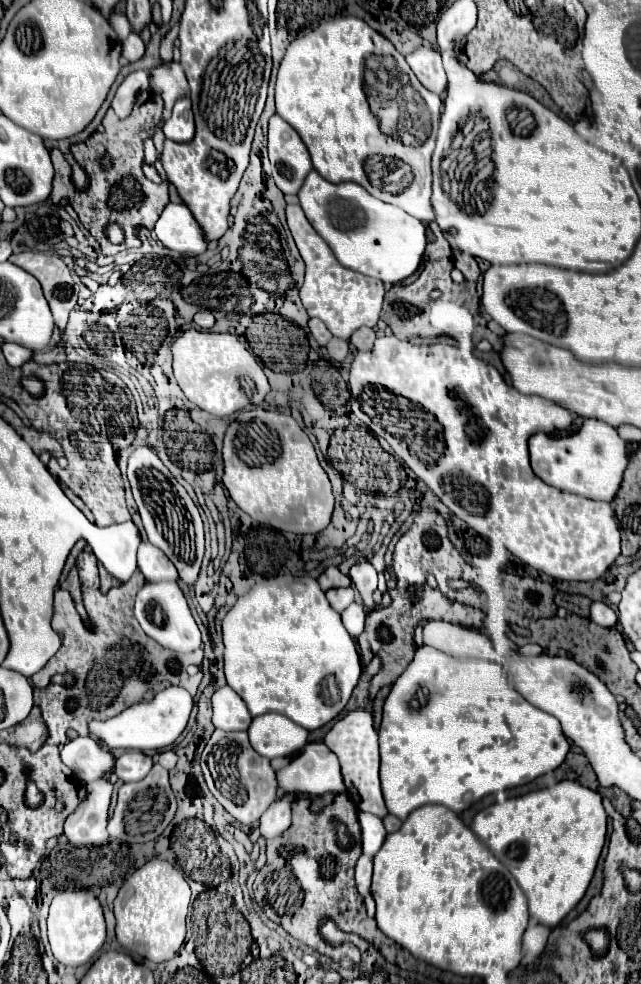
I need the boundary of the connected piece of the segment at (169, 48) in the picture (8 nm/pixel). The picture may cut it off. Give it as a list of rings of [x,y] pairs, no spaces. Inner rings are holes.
[[[177,26],[171,28],[171,32],[161,42],[161,62],[169,64],[173,60],[173,40],[177,38]]]

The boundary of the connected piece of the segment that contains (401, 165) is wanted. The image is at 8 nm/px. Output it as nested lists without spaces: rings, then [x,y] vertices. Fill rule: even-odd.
[[[355,16],[337,18],[321,24],[317,30],[301,38],[295,38],[289,44],[279,66],[275,104],[277,104],[277,114],[299,132],[301,140],[305,142],[311,154],[313,168],[317,168],[317,172],[325,180],[333,184],[357,182],[371,196],[387,204],[399,206],[401,210],[409,212],[421,222],[435,220],[429,202],[431,154],[437,138],[441,100],[437,94],[429,92],[415,78],[409,64],[395,50],[395,46],[385,36],[381,36],[371,26],[367,26],[361,18]],[[389,54],[397,58],[397,66],[401,66],[401,70],[409,76],[411,82],[411,88],[407,88],[407,92],[401,92],[403,98],[399,102],[397,142],[405,144],[403,148],[395,146],[393,136],[387,136],[379,130],[379,122],[369,110],[369,102],[367,96],[363,96],[363,86],[361,86],[365,58],[389,56]]]

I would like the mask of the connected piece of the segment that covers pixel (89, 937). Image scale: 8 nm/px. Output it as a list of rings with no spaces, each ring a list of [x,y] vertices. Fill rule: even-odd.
[[[61,890],[53,898],[47,916],[47,936],[53,956],[65,966],[89,962],[105,942],[105,920],[99,900],[89,890]]]

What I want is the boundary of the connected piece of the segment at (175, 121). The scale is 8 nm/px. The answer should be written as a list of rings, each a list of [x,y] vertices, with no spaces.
[[[187,96],[177,100],[177,104],[173,106],[171,118],[163,122],[163,132],[173,142],[191,142],[193,140],[195,124],[193,124],[191,100]]]

